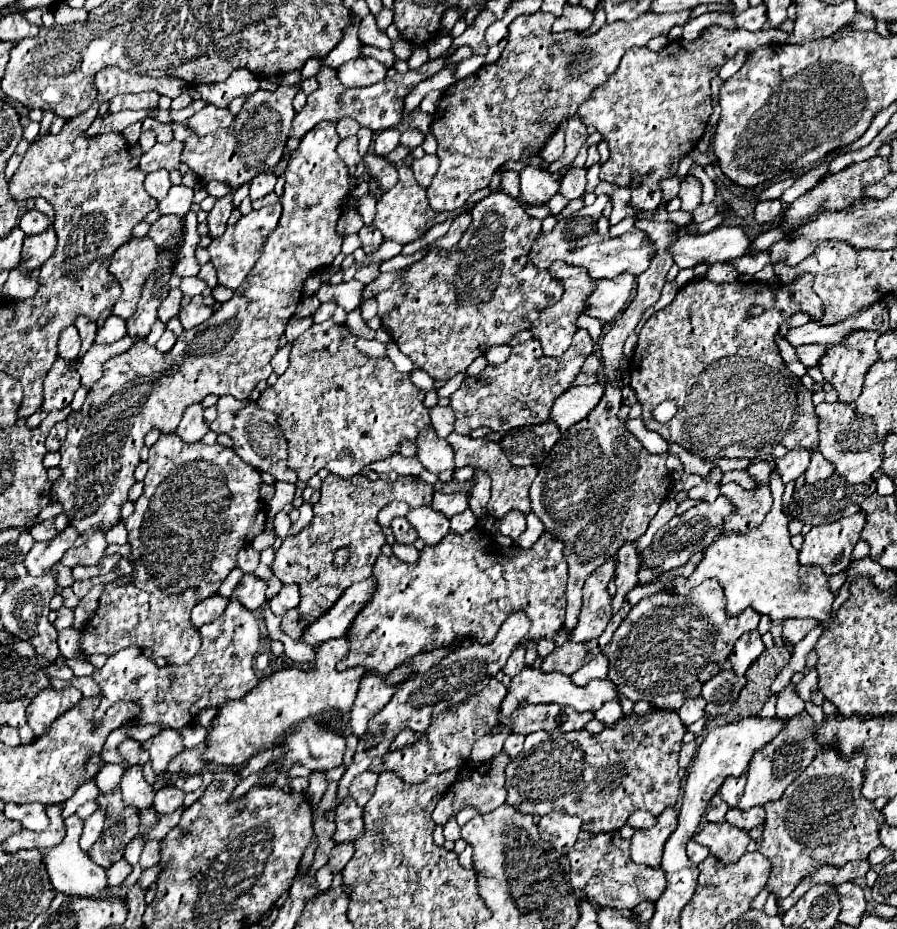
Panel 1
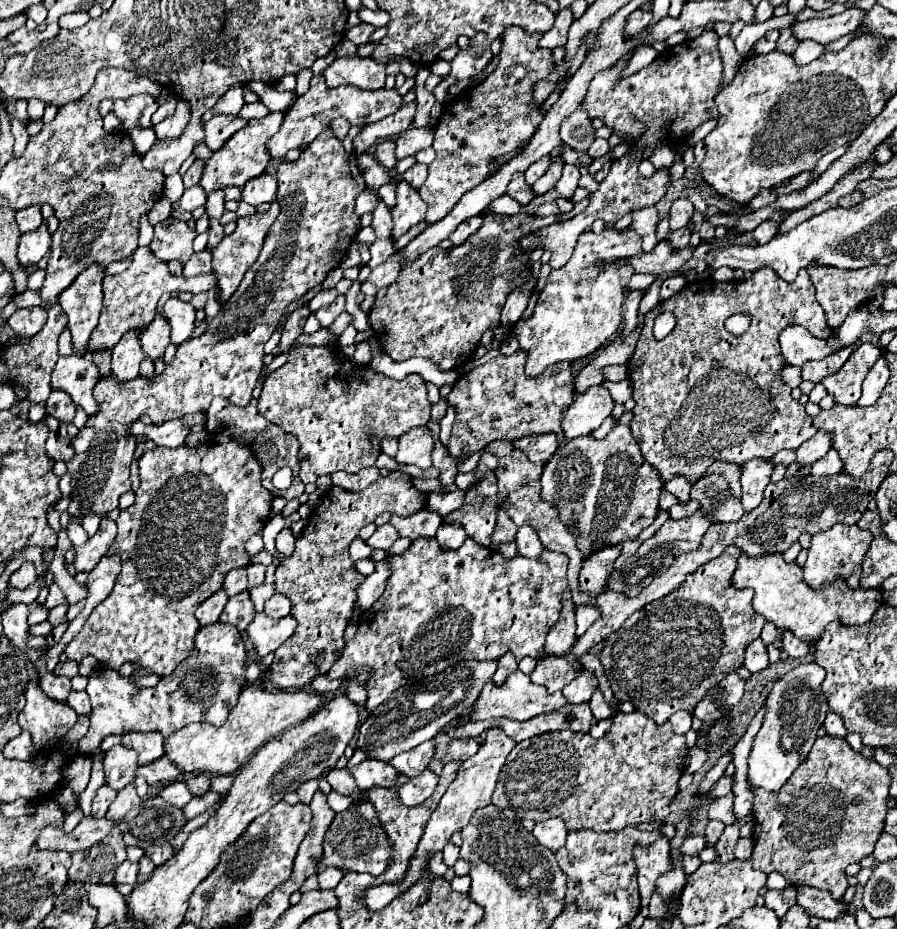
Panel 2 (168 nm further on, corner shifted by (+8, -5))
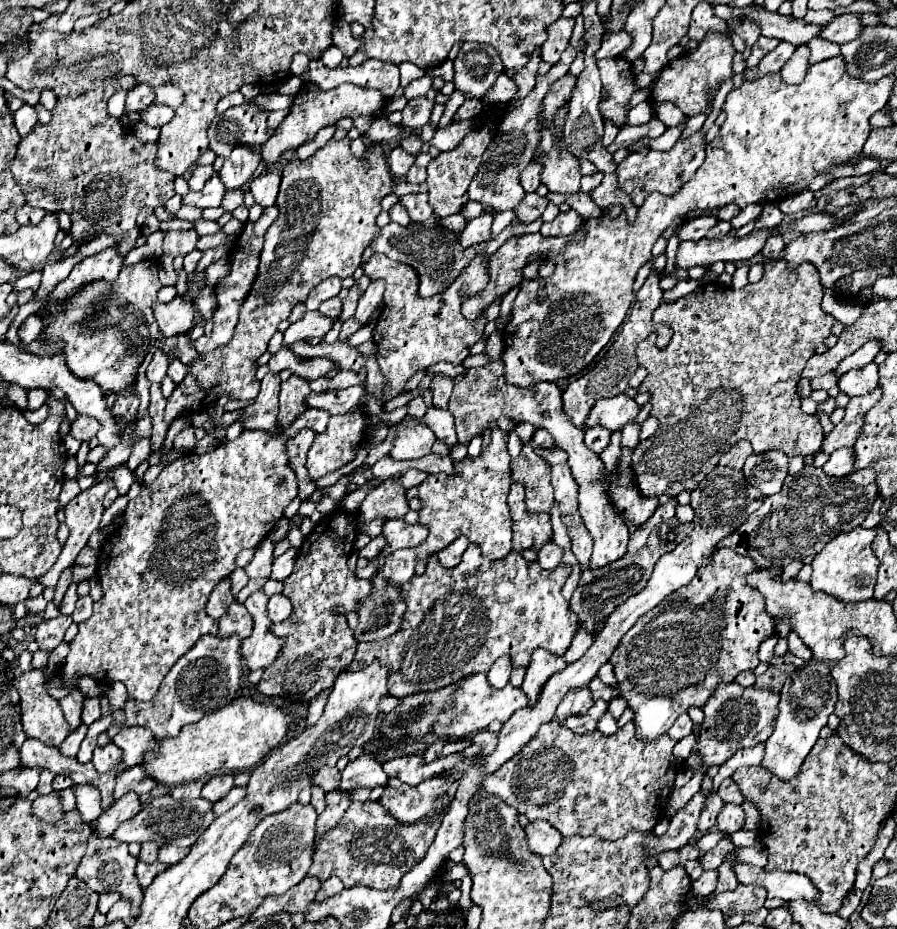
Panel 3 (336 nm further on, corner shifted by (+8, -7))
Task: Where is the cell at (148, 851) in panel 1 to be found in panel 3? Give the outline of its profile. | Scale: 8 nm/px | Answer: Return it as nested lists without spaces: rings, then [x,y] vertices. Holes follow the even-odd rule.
[[[160,846],[158,850],[158,862],[162,864],[176,864],[188,854],[186,848],[176,848],[176,846]]]

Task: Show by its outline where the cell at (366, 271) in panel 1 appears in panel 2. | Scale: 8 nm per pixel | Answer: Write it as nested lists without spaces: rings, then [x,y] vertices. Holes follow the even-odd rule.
[[[421,222],[420,224],[412,227],[405,235],[401,236],[397,241],[395,241],[395,247],[401,249],[408,245],[408,243],[413,240],[417,235],[423,232],[430,224],[427,222]]]

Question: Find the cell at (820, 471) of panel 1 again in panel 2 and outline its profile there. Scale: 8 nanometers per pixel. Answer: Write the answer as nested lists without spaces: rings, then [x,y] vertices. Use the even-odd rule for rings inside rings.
[[[834,448],[824,458],[816,460],[812,464],[812,474],[816,474],[816,476],[834,476],[840,472],[842,472],[842,460]]]

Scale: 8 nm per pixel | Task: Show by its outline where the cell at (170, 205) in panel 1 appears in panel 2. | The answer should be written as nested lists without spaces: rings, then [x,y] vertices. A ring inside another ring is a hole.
[[[192,186],[192,188],[188,188],[188,190],[182,194],[182,198],[178,200],[178,204],[176,204],[174,208],[192,212],[194,208],[204,206],[204,204],[206,204],[206,198],[208,198],[208,196],[206,196],[206,192],[204,192],[202,186]]]

